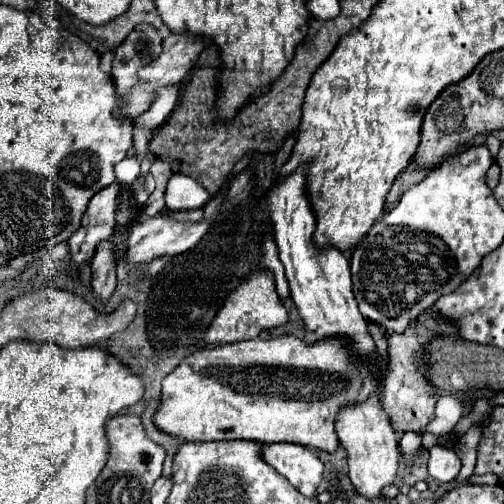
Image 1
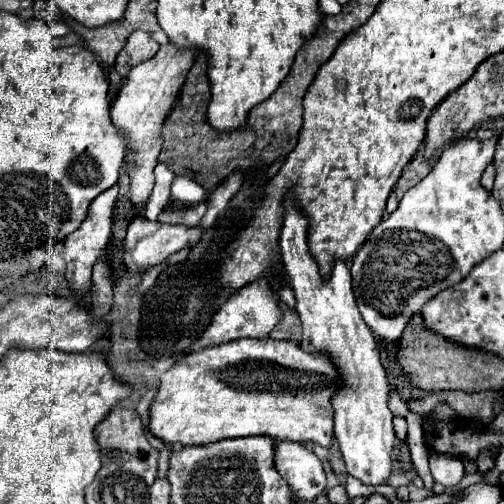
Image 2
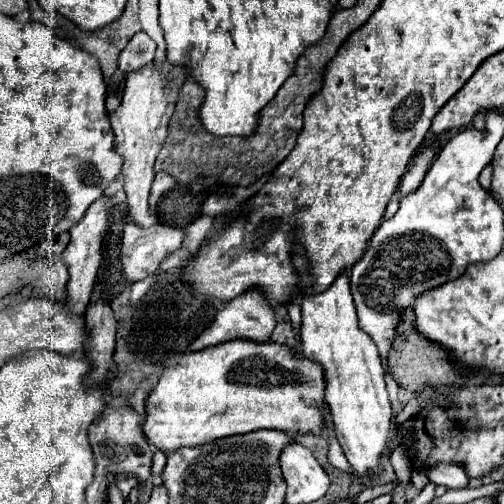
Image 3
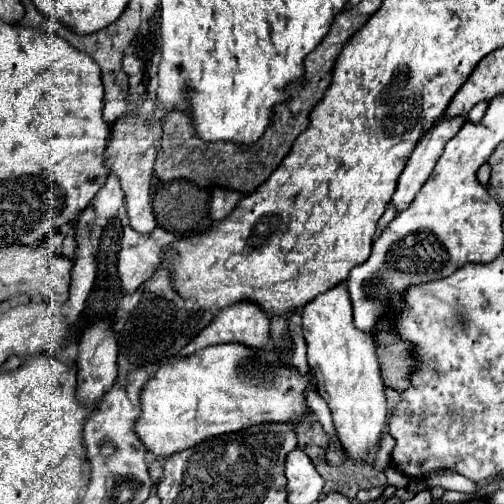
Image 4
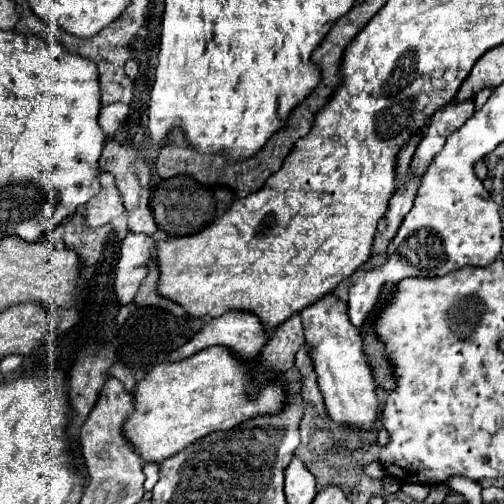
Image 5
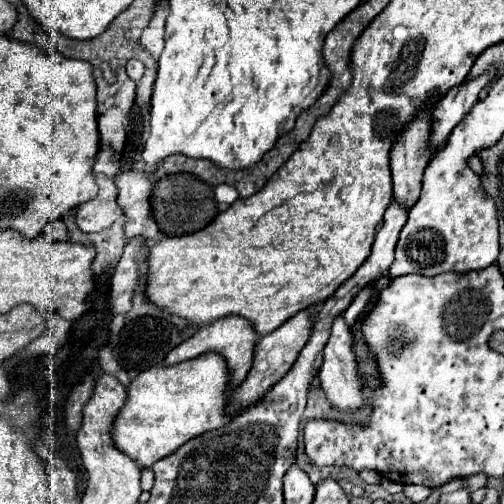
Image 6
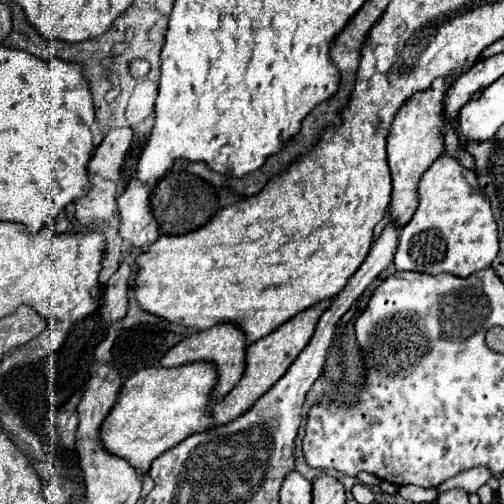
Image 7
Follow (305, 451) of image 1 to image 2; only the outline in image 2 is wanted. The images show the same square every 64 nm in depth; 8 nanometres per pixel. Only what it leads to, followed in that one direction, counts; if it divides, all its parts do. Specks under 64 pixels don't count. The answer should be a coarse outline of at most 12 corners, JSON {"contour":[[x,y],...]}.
{"contour":[[280,442],[274,462],[298,500],[326,492],[322,462],[306,444]]}

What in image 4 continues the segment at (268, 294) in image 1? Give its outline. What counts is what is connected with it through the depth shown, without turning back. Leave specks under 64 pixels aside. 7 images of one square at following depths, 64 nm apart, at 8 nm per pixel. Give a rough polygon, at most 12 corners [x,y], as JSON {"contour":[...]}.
{"contour":[[234,304],[178,356],[210,344],[270,344],[270,318],[258,304]]}

